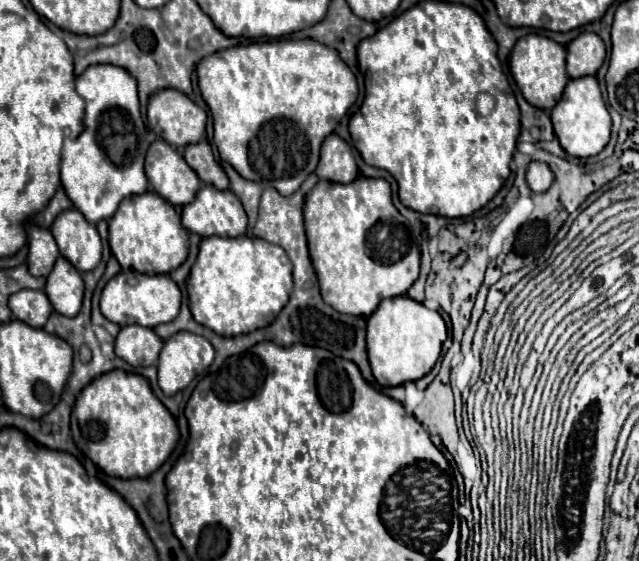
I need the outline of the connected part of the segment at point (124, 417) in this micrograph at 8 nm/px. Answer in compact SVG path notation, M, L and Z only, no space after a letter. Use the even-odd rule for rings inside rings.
M112 371L112 375L102 375L100 379L94 379L76 399L74 415L70 421L72 437L78 445L78 449L104 473L120 479L134 479L134 477L148 477L154 473L174 451L178 443L178 427L174 417L168 413L168 409L156 399L152 393L148 381L140 375L132 375L126 371Z

